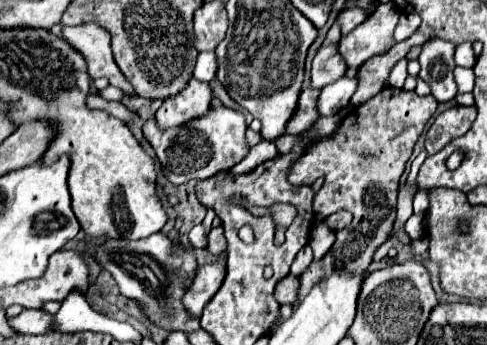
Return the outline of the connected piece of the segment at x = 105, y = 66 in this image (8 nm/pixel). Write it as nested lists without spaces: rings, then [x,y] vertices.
[[[94,22],[72,28],[66,26],[64,38],[70,42],[74,50],[80,50],[80,54],[84,54],[84,60],[88,62],[88,74],[92,78],[108,78],[108,82],[112,86],[118,86],[126,96],[134,96],[134,88],[124,78],[124,74],[112,58],[110,34],[104,28],[100,28]]]

